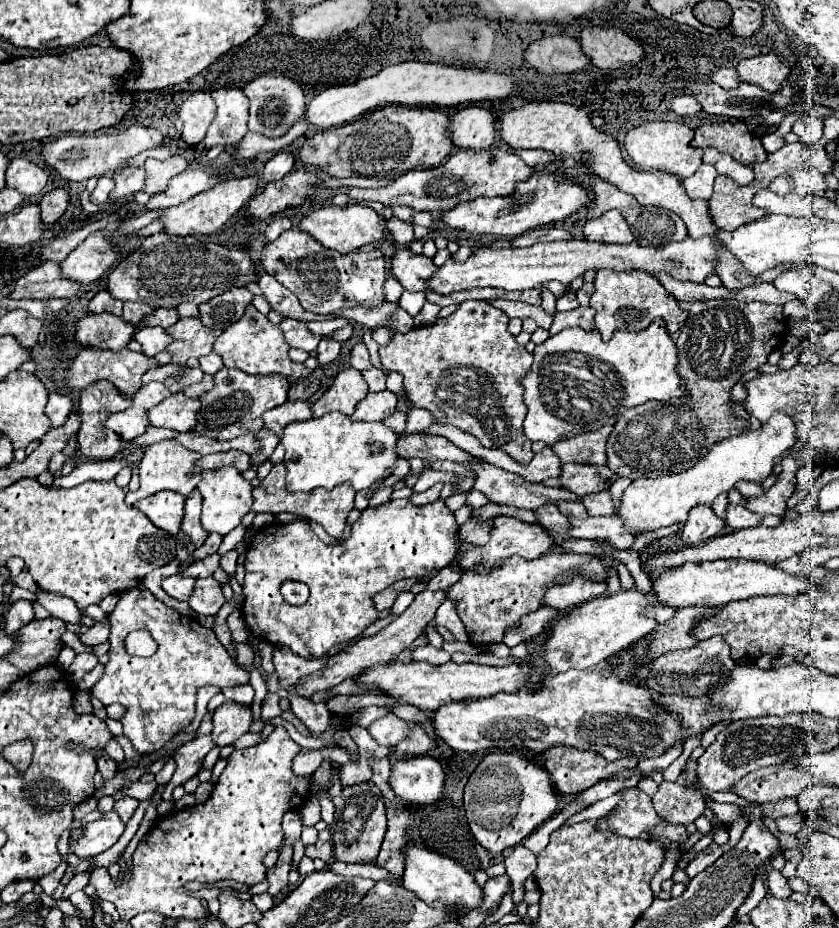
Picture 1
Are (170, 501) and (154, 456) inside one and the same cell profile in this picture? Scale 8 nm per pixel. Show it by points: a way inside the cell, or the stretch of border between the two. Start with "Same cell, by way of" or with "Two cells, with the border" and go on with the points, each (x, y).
Two cells, with the border (134, 506), (140, 500), (166, 490), (176, 491), (186, 496)

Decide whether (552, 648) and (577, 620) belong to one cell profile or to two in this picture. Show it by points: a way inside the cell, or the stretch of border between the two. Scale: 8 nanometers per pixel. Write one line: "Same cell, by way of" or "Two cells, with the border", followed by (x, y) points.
Same cell, by way of (564, 633)

